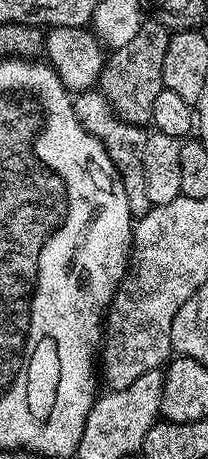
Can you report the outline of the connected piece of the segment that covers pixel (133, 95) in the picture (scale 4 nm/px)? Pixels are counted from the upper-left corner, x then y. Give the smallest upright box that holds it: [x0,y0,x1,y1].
[97,18,172,126]

